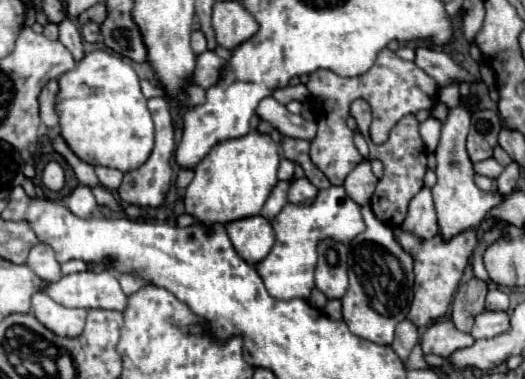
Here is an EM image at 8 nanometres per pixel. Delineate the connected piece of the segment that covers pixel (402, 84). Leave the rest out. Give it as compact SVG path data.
M382 49L378 53L376 63L372 69L368 69L364 75L358 77L338 77L332 71L318 69L310 75L310 81L306 83L312 101L314 101L314 113L318 121L318 135L310 143L310 159L312 163L328 177L332 185L342 185L346 175L360 163L358 159L342 159L340 151L340 121L348 119L348 109L354 99L366 99L372 107L372 137L376 143L384 143L388 139L390 129L408 113L416 113L420 109L432 109L436 103L436 81L428 77L420 67L414 65L414 61L404 61L396 57L394 51Z

